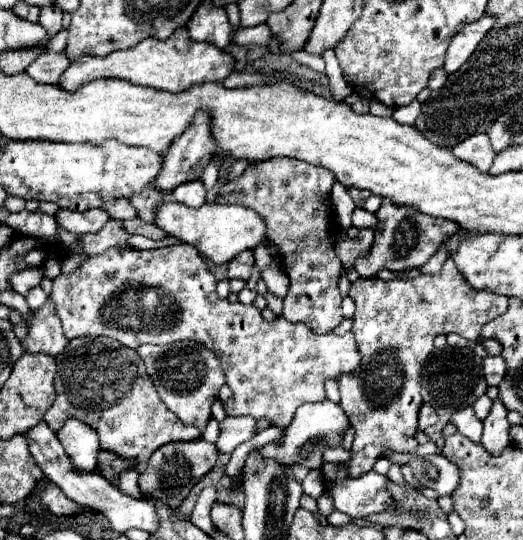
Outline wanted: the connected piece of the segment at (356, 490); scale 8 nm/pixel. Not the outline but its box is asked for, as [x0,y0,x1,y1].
[326,470,394,520]

